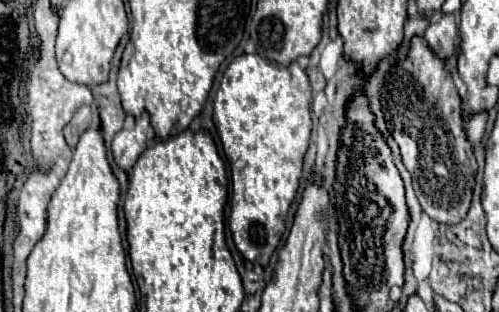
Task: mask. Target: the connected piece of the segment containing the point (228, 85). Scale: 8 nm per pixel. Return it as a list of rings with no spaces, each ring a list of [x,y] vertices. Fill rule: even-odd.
[[[258,53],[238,55],[226,67],[218,93],[214,97],[214,123],[218,127],[222,149],[232,171],[230,231],[240,255],[252,263],[266,265],[270,255],[278,247],[282,233],[286,231],[286,213],[298,191],[302,161],[312,131],[310,103],[310,81],[298,61],[292,61],[290,65],[280,65],[276,61],[268,61]]]

